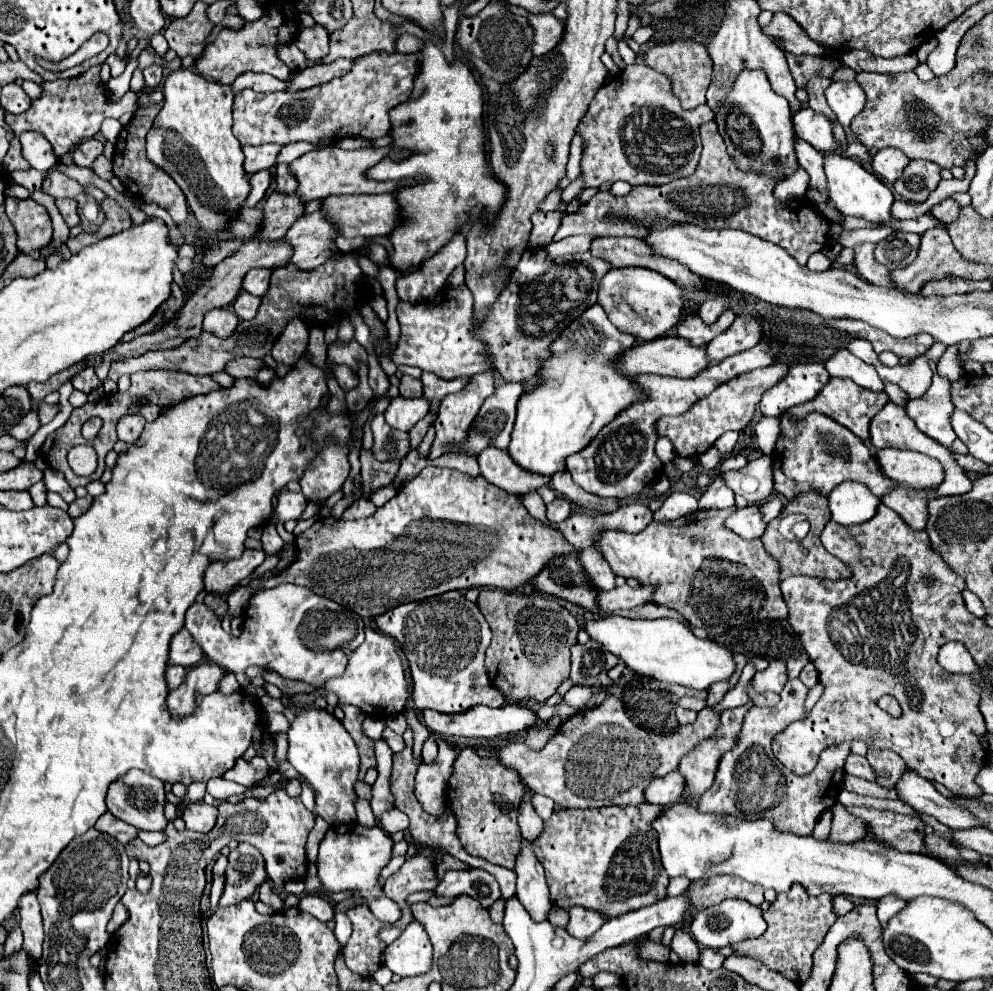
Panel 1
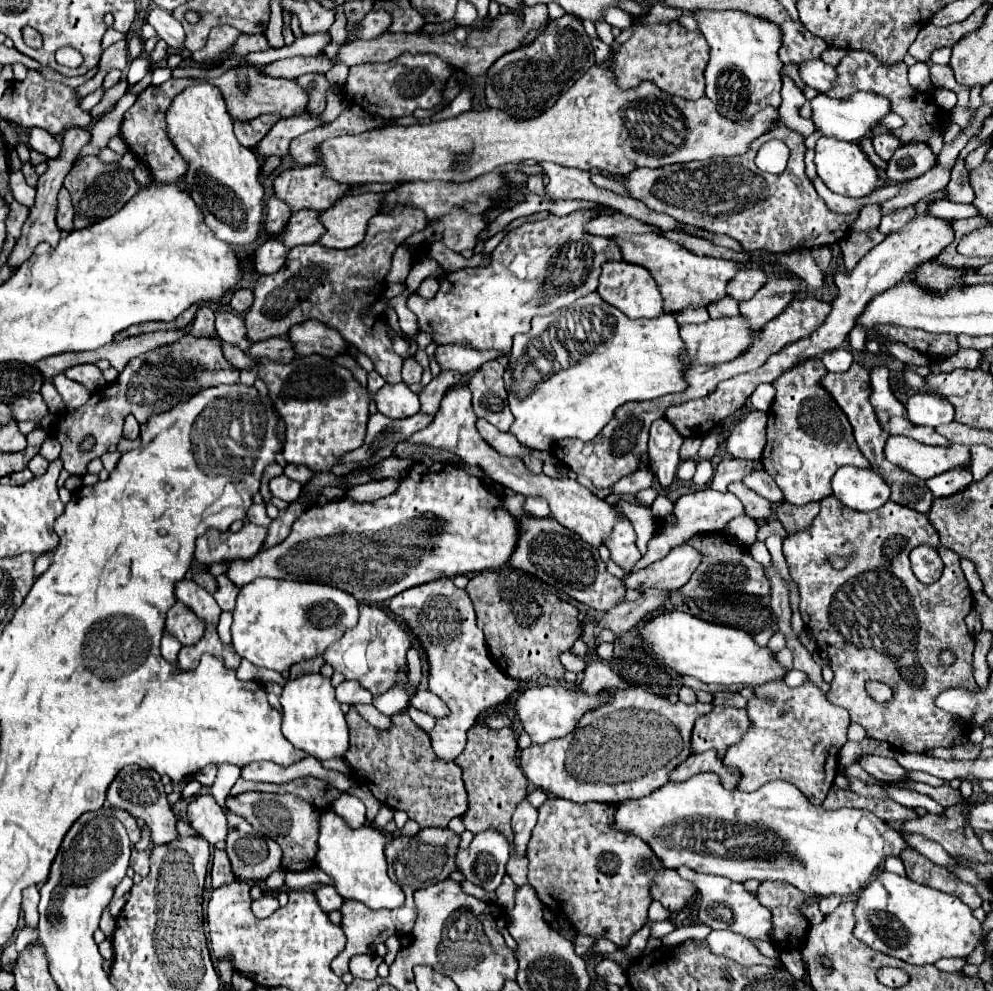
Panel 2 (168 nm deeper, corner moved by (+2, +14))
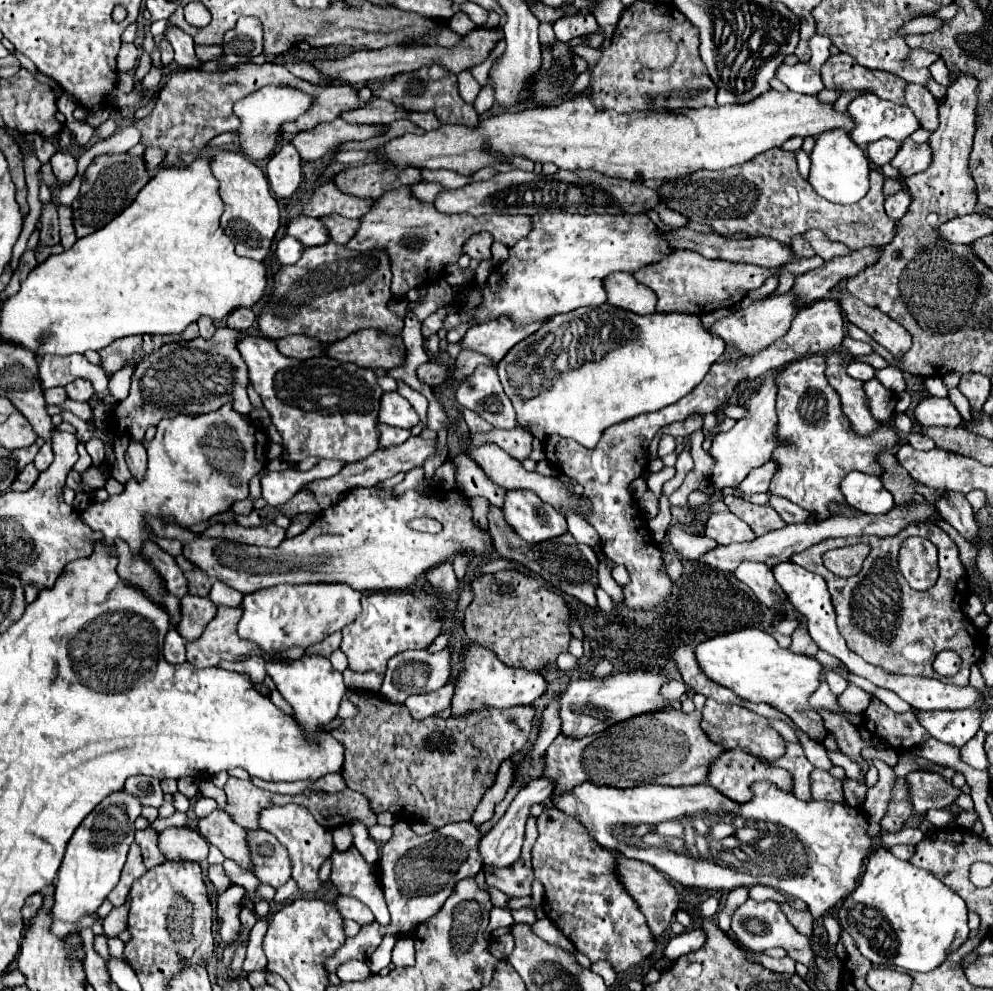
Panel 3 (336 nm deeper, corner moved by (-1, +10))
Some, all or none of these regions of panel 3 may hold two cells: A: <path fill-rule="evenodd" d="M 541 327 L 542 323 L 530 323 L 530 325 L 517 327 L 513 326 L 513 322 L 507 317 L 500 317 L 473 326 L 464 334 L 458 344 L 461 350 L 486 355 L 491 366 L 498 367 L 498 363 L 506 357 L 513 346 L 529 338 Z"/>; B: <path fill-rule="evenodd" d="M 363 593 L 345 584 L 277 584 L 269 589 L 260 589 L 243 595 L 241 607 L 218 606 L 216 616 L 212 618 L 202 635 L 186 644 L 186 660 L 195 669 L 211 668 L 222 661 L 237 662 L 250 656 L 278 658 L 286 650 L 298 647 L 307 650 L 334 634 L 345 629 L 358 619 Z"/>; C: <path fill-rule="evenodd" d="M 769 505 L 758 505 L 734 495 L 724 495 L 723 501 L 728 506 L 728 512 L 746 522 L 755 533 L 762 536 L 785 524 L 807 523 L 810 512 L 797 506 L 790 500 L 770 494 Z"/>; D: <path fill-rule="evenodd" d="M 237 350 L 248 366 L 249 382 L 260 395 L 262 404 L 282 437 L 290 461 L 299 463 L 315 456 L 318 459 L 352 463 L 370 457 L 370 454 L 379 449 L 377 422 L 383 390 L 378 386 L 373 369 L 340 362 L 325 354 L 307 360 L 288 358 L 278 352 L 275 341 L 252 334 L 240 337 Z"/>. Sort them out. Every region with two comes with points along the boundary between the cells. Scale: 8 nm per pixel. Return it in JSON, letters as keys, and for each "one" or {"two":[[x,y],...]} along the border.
{"A":"one","B":{"two":[[241,607],[241,615],[236,624],[237,635],[252,641],[261,654]]},"C":{"two":[[769,504],[778,514],[786,523]]},"D":"one"}

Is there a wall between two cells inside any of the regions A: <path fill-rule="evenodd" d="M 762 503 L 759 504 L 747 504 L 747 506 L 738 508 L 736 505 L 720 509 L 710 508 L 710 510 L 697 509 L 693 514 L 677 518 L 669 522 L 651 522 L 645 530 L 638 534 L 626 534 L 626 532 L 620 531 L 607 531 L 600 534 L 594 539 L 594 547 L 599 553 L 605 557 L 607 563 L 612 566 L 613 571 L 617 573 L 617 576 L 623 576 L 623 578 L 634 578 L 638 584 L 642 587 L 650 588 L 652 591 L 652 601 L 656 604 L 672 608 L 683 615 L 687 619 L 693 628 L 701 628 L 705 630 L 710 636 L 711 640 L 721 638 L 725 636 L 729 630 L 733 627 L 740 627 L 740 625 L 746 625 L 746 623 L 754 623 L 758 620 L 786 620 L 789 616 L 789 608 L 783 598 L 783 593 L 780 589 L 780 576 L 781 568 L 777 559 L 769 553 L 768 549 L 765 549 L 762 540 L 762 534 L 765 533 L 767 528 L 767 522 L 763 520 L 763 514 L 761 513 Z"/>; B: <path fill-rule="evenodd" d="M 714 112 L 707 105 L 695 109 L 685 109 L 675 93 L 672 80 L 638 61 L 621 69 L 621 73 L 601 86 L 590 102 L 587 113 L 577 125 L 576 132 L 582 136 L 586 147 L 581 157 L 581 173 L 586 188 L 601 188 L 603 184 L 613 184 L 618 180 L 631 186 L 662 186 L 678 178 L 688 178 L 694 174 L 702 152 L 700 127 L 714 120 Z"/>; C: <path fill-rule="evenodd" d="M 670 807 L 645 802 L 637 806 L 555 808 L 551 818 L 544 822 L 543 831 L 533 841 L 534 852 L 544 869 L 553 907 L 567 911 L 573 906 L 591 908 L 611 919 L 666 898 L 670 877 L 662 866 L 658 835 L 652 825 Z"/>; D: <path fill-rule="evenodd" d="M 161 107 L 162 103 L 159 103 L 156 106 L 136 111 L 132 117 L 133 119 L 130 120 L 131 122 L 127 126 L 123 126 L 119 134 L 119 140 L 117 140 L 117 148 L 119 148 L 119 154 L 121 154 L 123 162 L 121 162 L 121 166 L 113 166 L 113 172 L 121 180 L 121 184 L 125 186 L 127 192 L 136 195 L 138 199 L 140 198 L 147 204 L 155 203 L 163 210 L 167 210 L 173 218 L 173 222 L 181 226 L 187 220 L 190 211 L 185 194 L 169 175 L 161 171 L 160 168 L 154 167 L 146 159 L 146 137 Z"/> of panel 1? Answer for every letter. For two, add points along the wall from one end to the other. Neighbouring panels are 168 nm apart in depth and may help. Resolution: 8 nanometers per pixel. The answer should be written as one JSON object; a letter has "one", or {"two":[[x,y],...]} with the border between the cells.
{"A":{"two":[[738,509],[724,524],[746,539],[757,536],[761,537]]},"B":"one","C":"one","D":"one"}

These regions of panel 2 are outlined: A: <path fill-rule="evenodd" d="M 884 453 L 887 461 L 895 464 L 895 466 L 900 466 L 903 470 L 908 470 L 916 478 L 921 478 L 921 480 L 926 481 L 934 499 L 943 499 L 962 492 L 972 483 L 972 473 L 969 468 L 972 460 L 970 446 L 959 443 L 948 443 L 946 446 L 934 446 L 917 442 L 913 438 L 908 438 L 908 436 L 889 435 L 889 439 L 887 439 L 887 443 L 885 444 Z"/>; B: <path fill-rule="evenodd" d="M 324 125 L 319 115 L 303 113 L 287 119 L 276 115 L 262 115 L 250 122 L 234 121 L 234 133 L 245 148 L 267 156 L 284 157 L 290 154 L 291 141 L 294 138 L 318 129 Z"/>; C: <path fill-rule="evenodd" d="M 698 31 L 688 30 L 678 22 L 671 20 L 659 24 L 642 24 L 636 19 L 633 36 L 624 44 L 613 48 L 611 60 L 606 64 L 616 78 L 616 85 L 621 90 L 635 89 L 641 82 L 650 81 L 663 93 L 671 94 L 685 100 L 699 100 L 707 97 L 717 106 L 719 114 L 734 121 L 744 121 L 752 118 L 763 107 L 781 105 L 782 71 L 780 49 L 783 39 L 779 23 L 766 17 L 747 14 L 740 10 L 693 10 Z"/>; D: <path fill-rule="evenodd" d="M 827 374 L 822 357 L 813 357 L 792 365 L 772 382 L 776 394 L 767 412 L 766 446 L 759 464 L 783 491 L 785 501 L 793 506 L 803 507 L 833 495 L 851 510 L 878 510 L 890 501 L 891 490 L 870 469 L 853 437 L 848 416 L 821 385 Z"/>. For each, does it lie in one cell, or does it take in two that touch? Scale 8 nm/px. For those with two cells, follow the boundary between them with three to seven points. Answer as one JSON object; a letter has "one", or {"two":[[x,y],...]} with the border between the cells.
{"A":{"two":[[968,468],[953,468],[934,475],[926,481]]},"B":{"two":[[279,118],[266,134],[255,149]]},"C":{"two":[[699,30],[707,44],[707,61],[703,70],[705,80],[704,94],[706,96]]},"D":{"two":[[869,469],[852,464],[844,465],[831,479],[831,491],[833,494]]}}

